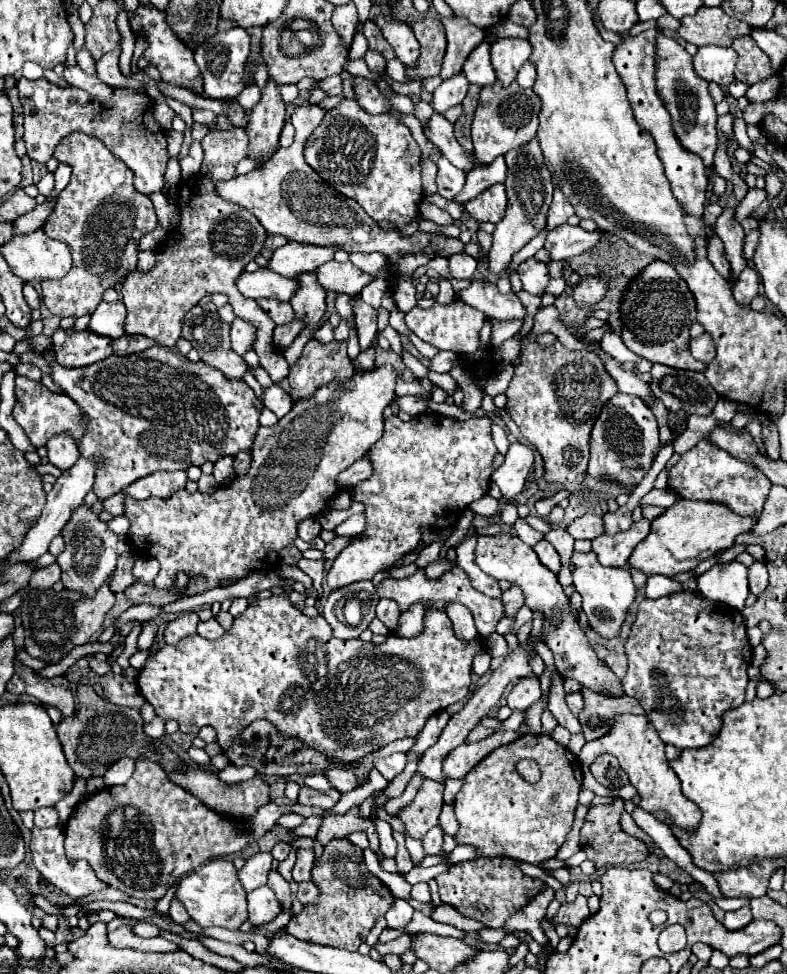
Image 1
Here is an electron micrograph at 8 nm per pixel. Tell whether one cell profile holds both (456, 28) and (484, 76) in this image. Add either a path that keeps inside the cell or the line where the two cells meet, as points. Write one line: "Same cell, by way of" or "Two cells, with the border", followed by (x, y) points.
Two cells, with the border (462, 72), (463, 65), (465, 64), (467, 57), (469, 57), (469, 55), (485, 40)

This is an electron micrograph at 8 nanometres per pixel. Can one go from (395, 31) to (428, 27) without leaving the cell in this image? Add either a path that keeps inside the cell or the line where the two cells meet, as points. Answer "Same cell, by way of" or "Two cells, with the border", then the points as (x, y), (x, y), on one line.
Two cells, with the border (406, 66), (416, 65), (420, 55), (419, 42), (413, 30), (407, 24)

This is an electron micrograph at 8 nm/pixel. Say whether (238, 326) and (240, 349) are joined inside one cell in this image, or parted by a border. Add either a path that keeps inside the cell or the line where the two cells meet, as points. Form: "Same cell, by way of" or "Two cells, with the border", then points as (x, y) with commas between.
Same cell, by way of (244, 331)

